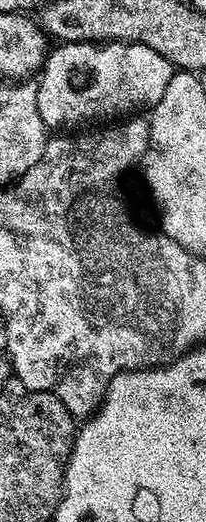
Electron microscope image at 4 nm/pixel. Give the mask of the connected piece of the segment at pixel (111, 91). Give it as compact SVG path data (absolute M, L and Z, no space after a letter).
M64 43L50 52L37 75L37 113L48 129L75 129L78 123L95 125L100 121L119 121L136 113L150 112L165 97L165 88L175 76L171 66L161 53L149 49L149 45L136 43Z

